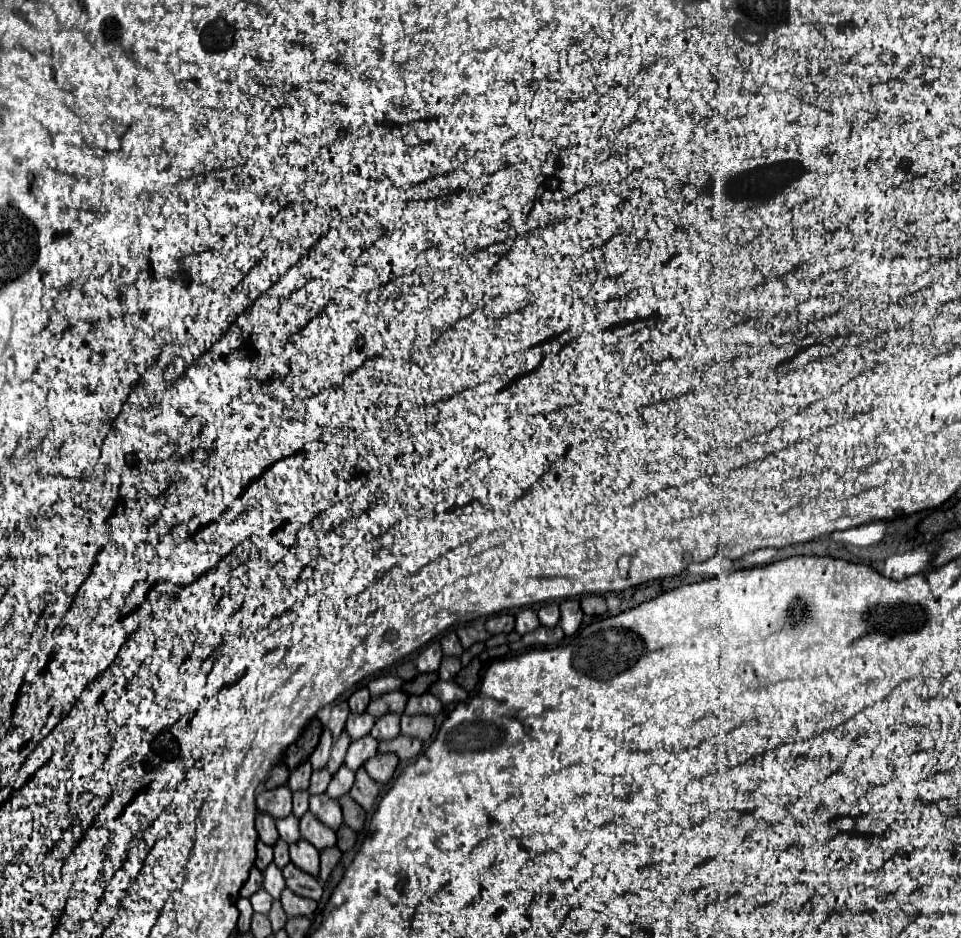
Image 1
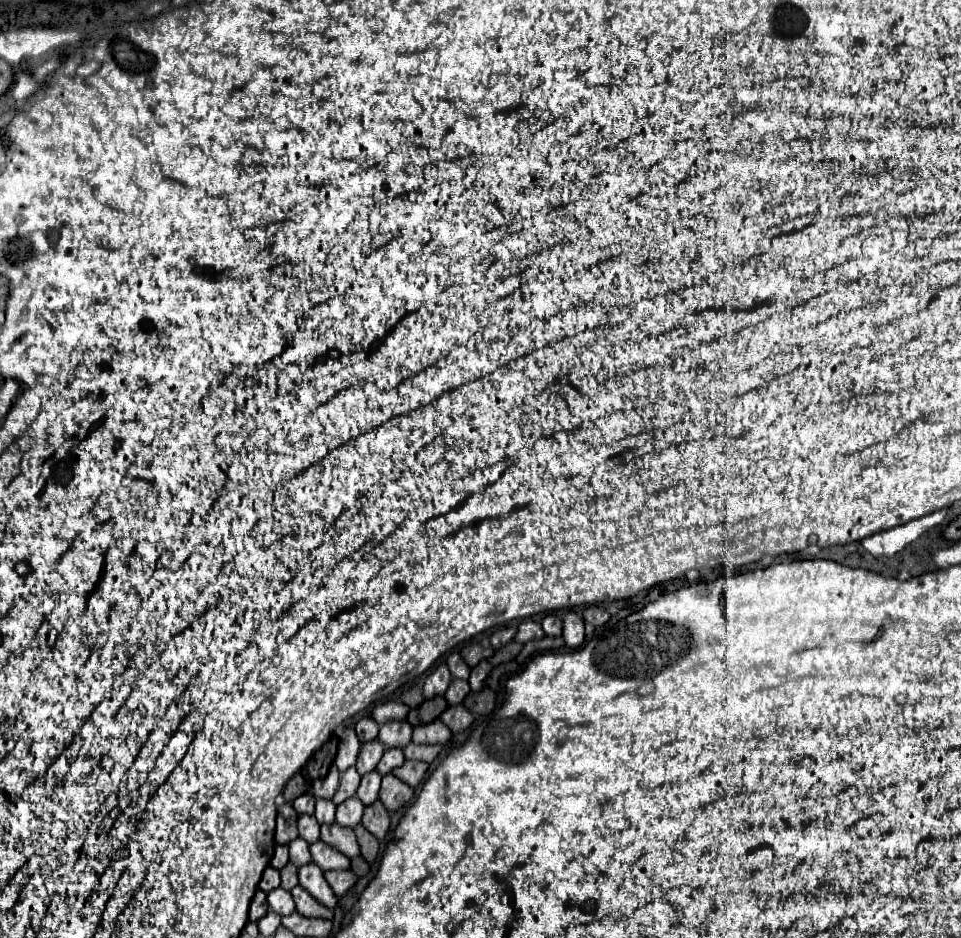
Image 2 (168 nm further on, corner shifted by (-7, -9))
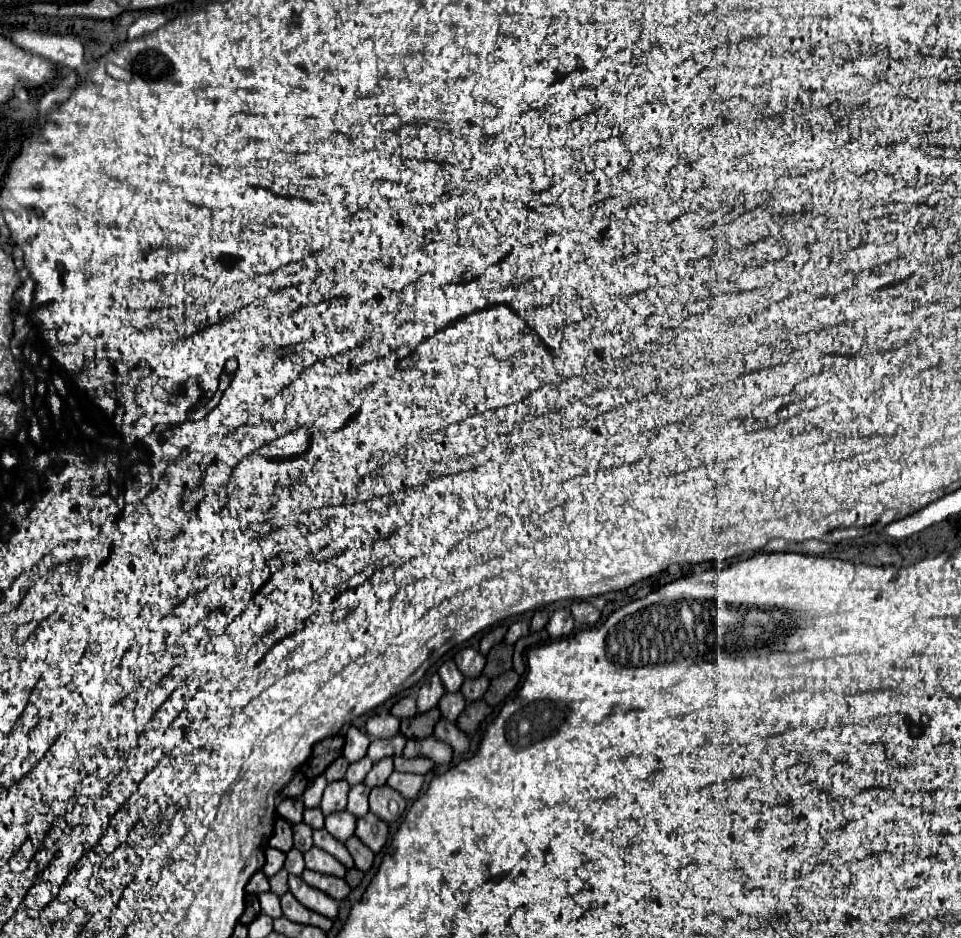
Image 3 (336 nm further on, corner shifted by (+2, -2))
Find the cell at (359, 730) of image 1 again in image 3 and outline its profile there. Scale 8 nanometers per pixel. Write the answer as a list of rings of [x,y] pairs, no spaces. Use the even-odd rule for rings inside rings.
[[[368,757],[360,759],[360,763],[352,763],[352,765],[348,767],[348,773],[346,773],[348,785],[352,787],[352,785],[358,785],[358,783],[362,783],[362,781],[364,781],[364,777],[368,775],[368,771],[372,769],[372,765],[374,765],[374,763],[372,763]]]

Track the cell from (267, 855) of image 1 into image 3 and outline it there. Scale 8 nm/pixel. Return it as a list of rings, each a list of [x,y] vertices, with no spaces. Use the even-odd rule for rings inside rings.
[[[258,871],[258,873],[256,873],[256,875],[250,879],[250,883],[246,885],[246,891],[248,891],[248,893],[256,893],[256,895],[270,891],[268,877],[266,877],[262,871]]]

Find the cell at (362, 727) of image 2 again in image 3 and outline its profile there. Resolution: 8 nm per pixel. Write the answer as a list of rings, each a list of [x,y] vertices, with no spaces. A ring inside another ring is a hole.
[[[350,727],[346,733],[346,747],[344,747],[344,757],[348,759],[348,763],[360,761],[366,755],[368,745],[370,745],[368,735],[356,727]]]

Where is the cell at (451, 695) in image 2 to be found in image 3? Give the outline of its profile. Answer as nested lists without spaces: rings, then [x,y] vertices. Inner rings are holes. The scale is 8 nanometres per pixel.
[[[446,693],[444,699],[440,701],[440,713],[444,719],[456,723],[456,719],[460,717],[460,713],[464,711],[466,707],[466,701],[460,693]]]

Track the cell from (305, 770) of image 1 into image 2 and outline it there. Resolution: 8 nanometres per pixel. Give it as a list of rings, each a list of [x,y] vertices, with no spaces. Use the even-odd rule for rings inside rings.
[[[301,794],[299,798],[293,800],[293,808],[299,814],[313,814],[313,810],[315,810],[315,796],[313,794]]]

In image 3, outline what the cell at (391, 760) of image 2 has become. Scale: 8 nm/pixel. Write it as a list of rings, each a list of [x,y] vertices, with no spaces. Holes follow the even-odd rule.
[[[384,759],[384,763],[376,763],[376,765],[372,767],[372,771],[368,773],[368,777],[366,777],[364,783],[366,783],[370,789],[380,787],[380,785],[386,783],[386,779],[390,777],[392,771],[394,771],[394,767],[392,767],[392,759]]]

